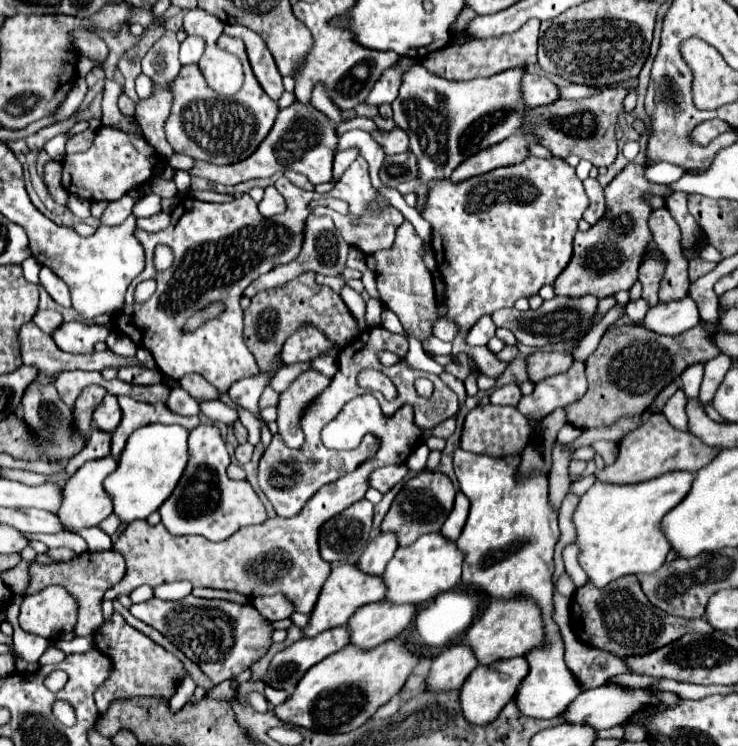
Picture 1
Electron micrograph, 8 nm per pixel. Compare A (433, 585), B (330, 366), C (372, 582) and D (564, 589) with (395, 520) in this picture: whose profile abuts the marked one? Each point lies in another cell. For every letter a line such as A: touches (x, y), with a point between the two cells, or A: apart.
A: touches (418, 538)
B: apart
C: apart
D: apart

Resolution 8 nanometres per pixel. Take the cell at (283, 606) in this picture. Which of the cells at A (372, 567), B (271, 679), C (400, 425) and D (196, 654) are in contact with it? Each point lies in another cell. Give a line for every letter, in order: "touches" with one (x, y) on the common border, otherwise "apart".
A: apart
B: apart
C: touches (277, 593)
D: touches (259, 611)

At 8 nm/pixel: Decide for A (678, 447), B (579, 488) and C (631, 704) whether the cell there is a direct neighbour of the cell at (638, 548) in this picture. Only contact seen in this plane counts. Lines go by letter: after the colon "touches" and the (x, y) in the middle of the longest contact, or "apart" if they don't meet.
A: touches (645, 480)
B: touches (588, 488)
C: apart

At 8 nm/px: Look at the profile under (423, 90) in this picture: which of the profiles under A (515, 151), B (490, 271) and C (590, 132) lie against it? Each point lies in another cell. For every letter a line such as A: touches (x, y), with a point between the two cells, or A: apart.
A: touches (482, 150)
B: touches (428, 191)
C: touches (522, 118)

